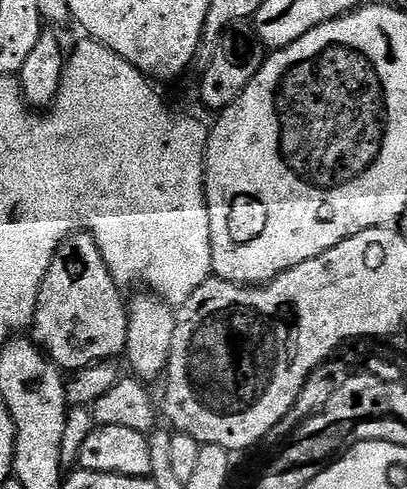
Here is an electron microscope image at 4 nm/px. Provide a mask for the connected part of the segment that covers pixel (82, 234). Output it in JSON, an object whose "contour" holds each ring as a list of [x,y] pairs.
{"contour":[[[77,231],[74,235],[69,235],[68,238],[63,239],[58,245],[58,249],[54,253],[54,257],[50,261],[50,269],[46,269],[46,277],[42,281],[42,285],[38,289],[38,301],[36,302],[36,312],[32,318],[30,324],[31,338],[35,340],[38,347],[45,355],[48,356],[53,363],[65,372],[71,373],[82,369],[83,367],[89,367],[95,363],[107,363],[109,361],[116,361],[125,354],[128,345],[128,309],[126,306],[125,296],[122,294],[122,288],[119,283],[114,281],[111,269],[106,265],[106,261],[102,257],[102,253],[98,249],[98,245],[94,241],[94,237],[88,234],[87,231]]]}

